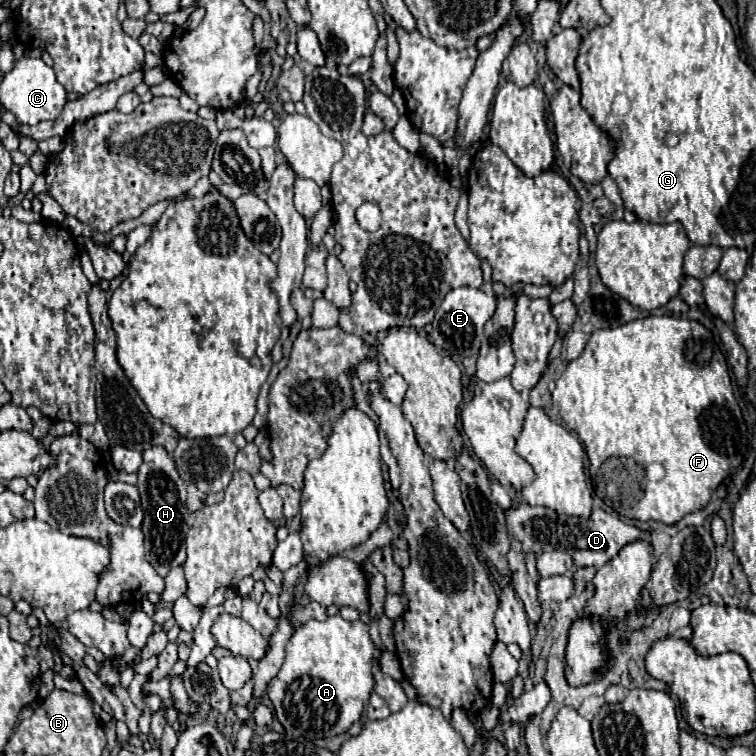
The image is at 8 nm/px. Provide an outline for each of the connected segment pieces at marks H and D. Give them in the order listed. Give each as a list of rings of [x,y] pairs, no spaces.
[[[154,445],[142,453],[144,463],[138,469],[138,493],[142,499],[144,509],[144,523],[142,531],[146,537],[146,559],[156,569],[160,577],[166,577],[172,567],[178,567],[186,559],[184,539],[188,533],[186,525],[186,483],[180,479],[174,459],[162,445]]]
[[[522,503],[518,507],[506,509],[506,527],[508,527],[510,539],[518,539],[522,543],[524,555],[530,555],[530,553],[538,555],[554,549],[568,551],[574,563],[580,567],[602,567],[606,561],[616,556],[622,545],[638,539],[650,541],[648,531],[626,524],[598,507],[594,507],[590,517],[584,519],[584,517],[560,515],[548,507],[532,507],[528,503]]]

